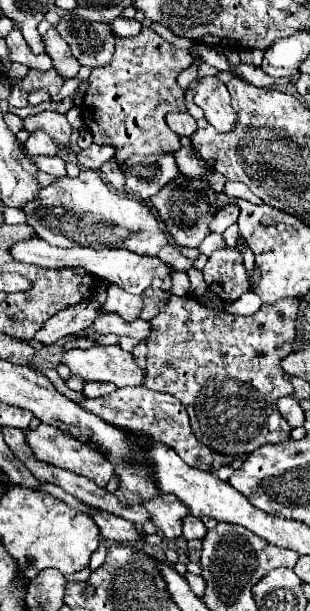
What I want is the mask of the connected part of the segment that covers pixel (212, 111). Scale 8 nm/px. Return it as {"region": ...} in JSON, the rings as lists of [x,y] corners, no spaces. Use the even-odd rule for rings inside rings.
{"region":[[[204,76],[198,80],[198,86],[194,90],[194,102],[204,110],[204,118],[216,130],[232,130],[232,120],[236,120],[236,114],[232,114],[226,84],[220,82],[216,76]]]}

